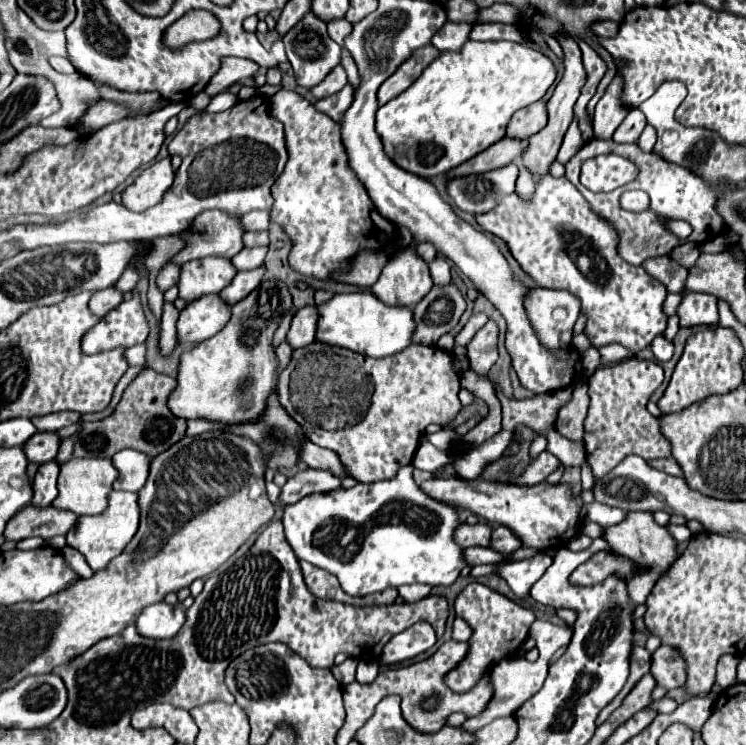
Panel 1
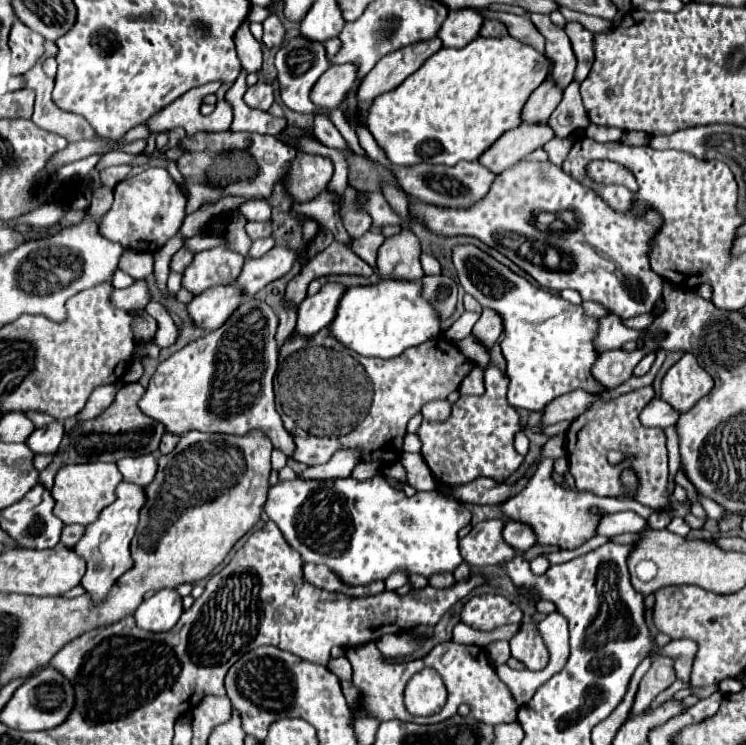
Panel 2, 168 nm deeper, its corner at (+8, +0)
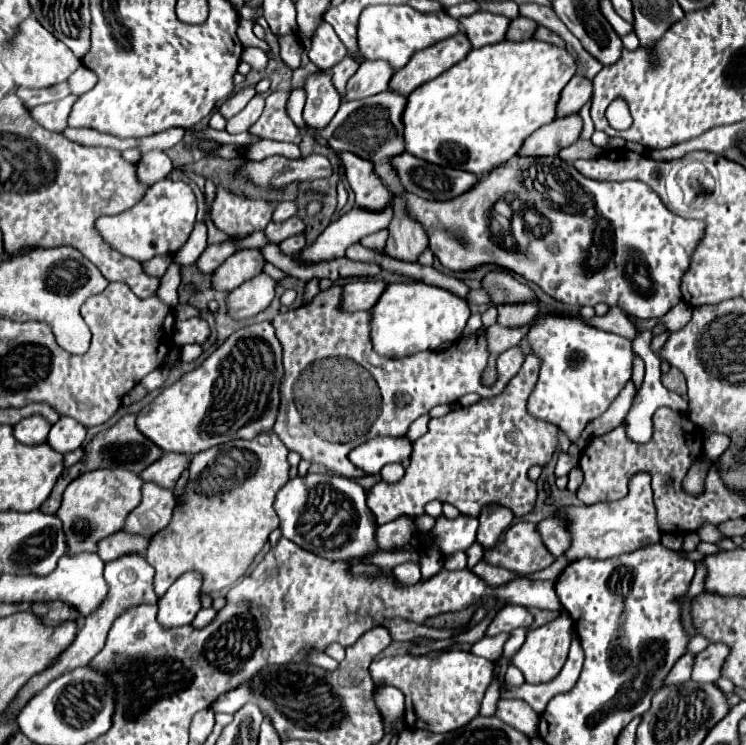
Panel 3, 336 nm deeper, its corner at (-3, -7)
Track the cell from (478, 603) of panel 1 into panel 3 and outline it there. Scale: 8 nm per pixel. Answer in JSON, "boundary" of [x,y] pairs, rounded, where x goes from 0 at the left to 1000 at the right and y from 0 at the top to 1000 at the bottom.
{"boundary":[[[678,812],[657,836],[651,852],[668,852],[668,850],[684,850],[692,842],[710,842],[716,834],[716,826],[697,812]]]}

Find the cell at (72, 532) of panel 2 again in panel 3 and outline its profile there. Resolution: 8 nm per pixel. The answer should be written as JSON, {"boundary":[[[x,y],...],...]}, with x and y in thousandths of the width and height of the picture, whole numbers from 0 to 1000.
{"boundary":[[[158,713],[131,729],[131,745],[137,753],[150,753],[174,742],[193,745],[201,723],[204,723],[201,718],[177,718],[177,715]]]}

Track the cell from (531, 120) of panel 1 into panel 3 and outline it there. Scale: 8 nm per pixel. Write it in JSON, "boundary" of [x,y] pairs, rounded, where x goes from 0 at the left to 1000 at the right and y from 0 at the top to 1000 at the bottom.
{"boundary":[[[783,101],[767,103],[767,109],[756,117],[751,136],[748,136],[748,157],[759,157],[767,152],[775,152],[794,130],[794,106]]]}

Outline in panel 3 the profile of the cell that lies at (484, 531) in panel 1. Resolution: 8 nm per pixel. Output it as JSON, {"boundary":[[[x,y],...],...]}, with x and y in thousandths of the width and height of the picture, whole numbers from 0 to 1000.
{"boundary":[[[694,699],[676,718],[673,726],[649,742],[649,750],[660,758],[678,761],[692,769],[727,766],[743,756],[743,745],[729,734],[718,715],[718,702]]]}

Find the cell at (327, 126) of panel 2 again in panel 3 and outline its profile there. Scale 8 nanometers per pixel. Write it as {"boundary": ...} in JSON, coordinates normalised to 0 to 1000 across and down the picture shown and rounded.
{"boundary":[[[456,205],[464,238],[469,251],[477,259],[477,278],[491,283],[515,283],[523,272],[523,256],[517,256],[515,246],[499,232],[499,219],[483,213],[475,205]]]}

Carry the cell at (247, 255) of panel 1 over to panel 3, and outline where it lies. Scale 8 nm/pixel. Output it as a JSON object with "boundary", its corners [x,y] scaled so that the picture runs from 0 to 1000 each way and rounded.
{"boundary":[[[408,313],[391,315],[391,318],[386,318],[383,323],[375,326],[375,334],[378,334],[378,340],[383,340],[383,342],[402,340],[408,332],[410,332],[410,315],[408,315]]]}

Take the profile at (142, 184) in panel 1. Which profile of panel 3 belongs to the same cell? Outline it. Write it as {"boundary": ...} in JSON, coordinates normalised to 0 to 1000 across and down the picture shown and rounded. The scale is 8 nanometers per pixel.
{"boundary":[[[217,240],[206,246],[190,270],[164,289],[134,291],[129,305],[134,315],[164,342],[182,350],[201,350],[209,342],[233,342],[255,318],[263,299],[263,264],[247,243]]]}

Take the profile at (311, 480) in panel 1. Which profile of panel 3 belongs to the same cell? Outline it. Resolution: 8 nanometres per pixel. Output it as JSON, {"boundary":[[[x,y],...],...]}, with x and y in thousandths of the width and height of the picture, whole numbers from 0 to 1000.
{"boundary":[[[493,589],[483,600],[475,600],[466,616],[488,630],[493,638],[509,635],[509,630],[520,621],[536,621],[547,616],[552,608],[552,595],[542,589]]]}

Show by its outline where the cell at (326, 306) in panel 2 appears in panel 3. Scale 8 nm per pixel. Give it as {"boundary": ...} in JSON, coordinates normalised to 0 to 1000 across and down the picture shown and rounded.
{"boundary":[[[512,374],[469,377],[466,383],[461,383],[458,412],[472,420],[475,417],[493,417],[493,415],[499,415],[499,407],[504,407],[504,401],[509,401],[517,383],[520,383],[520,377],[512,377]]]}

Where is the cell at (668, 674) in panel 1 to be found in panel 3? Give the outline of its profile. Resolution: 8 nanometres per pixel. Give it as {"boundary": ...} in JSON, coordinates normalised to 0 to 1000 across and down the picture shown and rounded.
{"boundary":[[[954,863],[949,871],[944,871],[941,877],[933,879],[928,911],[936,914],[936,917],[962,914],[973,882],[976,882],[976,866],[971,866],[971,863]]]}

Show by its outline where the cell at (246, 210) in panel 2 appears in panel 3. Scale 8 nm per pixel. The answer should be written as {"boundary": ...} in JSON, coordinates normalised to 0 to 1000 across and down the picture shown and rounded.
{"boundary":[[[378,270],[370,275],[370,283],[365,289],[365,297],[381,297],[381,294],[389,294],[394,291],[399,283],[399,272],[397,270]]]}

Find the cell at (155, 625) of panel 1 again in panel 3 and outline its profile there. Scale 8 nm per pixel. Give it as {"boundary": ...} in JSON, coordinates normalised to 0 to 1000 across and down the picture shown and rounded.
{"boundary":[[[252,766],[220,796],[212,807],[212,834],[220,842],[255,839],[263,823],[271,817],[271,777],[268,769]]]}

